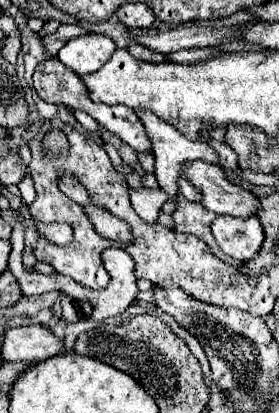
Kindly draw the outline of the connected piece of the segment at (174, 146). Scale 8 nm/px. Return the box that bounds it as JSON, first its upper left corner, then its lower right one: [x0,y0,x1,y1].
[137,112,219,202]

